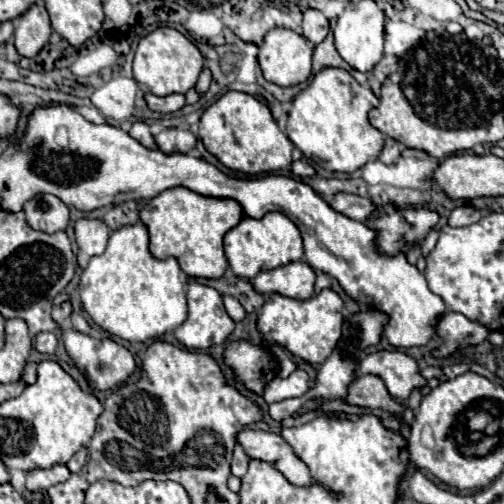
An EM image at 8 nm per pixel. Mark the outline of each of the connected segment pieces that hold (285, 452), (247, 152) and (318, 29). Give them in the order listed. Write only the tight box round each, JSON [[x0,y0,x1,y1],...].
[[238,430,316,488],[198,92,294,174],[302,8,330,44]]

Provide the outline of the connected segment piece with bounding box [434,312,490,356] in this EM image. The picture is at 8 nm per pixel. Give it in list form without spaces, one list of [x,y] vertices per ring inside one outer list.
[[[446,312],[438,328],[438,338],[442,348],[434,350],[434,356],[450,356],[458,346],[480,344],[482,340],[488,338],[488,334],[490,330],[484,324],[472,322],[458,312]]]

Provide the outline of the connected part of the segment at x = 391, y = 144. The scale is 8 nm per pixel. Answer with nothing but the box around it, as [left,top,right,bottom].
[380,136,404,160]

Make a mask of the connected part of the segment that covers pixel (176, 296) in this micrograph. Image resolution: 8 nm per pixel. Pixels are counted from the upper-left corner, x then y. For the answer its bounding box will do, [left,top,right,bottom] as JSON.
[80,222,188,342]

